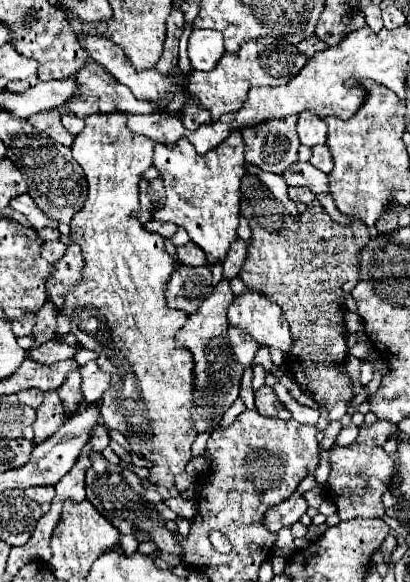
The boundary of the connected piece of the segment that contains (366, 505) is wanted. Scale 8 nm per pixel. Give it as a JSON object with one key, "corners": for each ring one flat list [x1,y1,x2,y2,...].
{"corners":[[355,445,351,447,333,447,331,449,331,475,329,475,329,489,335,493,337,501,337,515,341,521,351,521,355,517,383,517,385,507,381,497,389,489,391,475,393,475,393,461,387,455,365,455,365,451,357,451]]}

